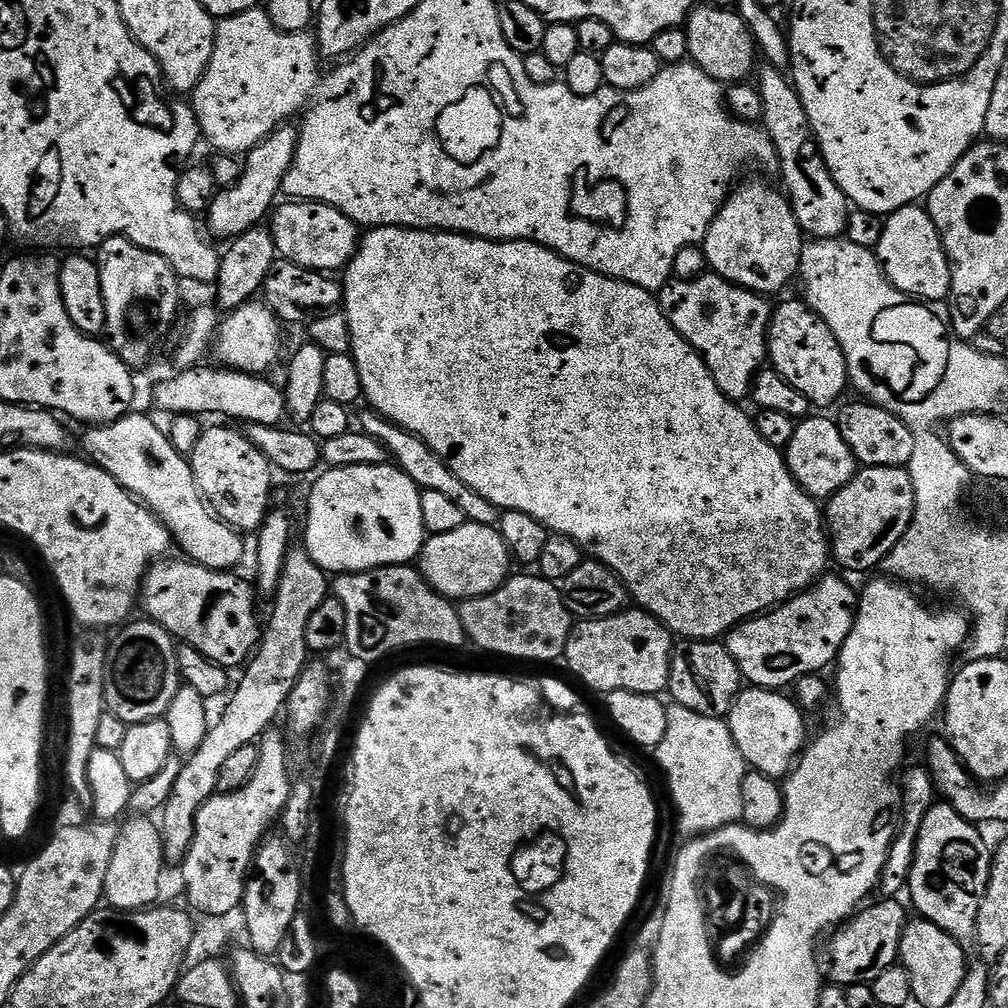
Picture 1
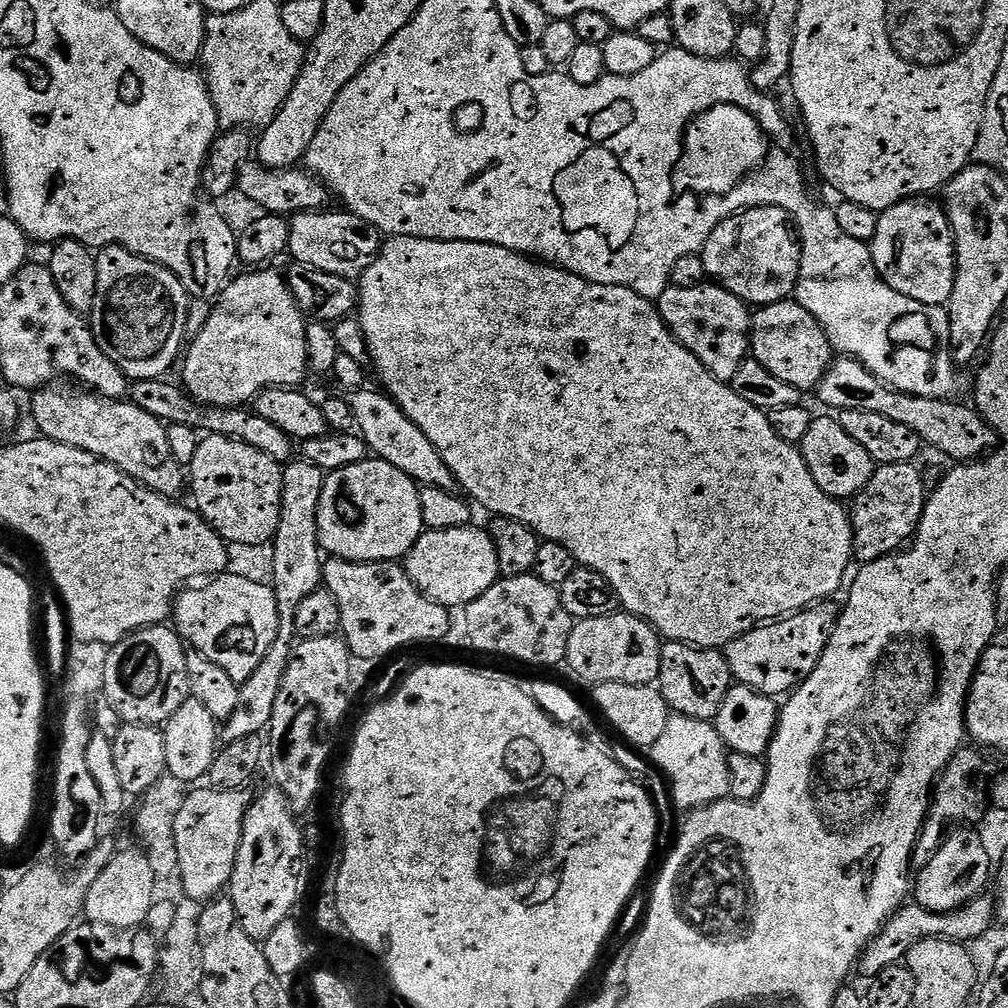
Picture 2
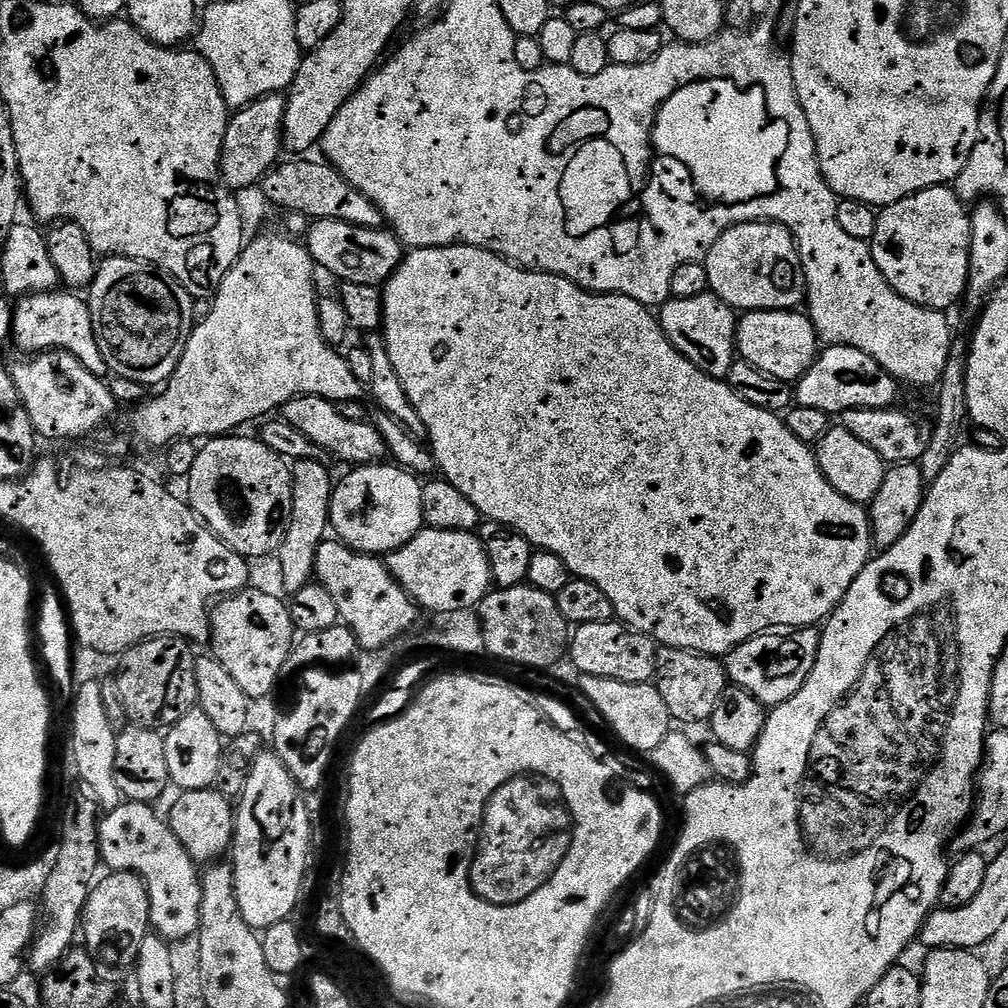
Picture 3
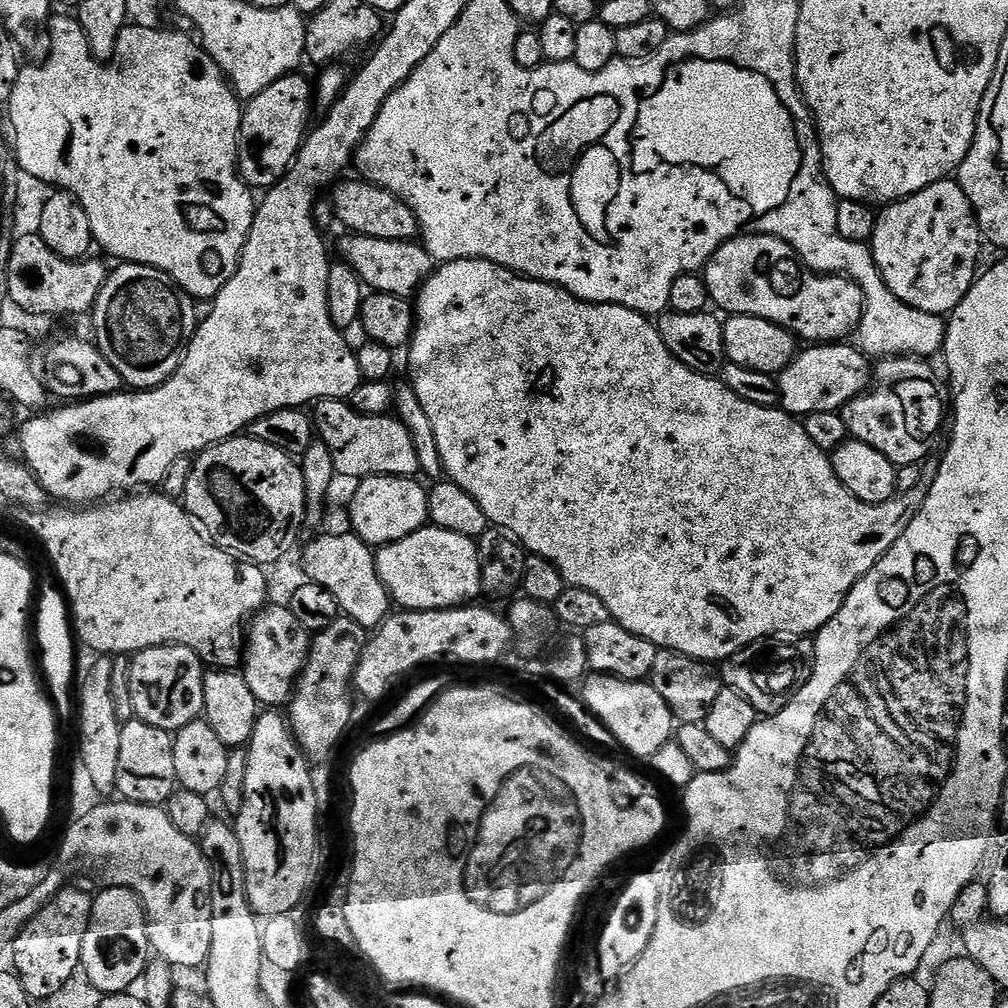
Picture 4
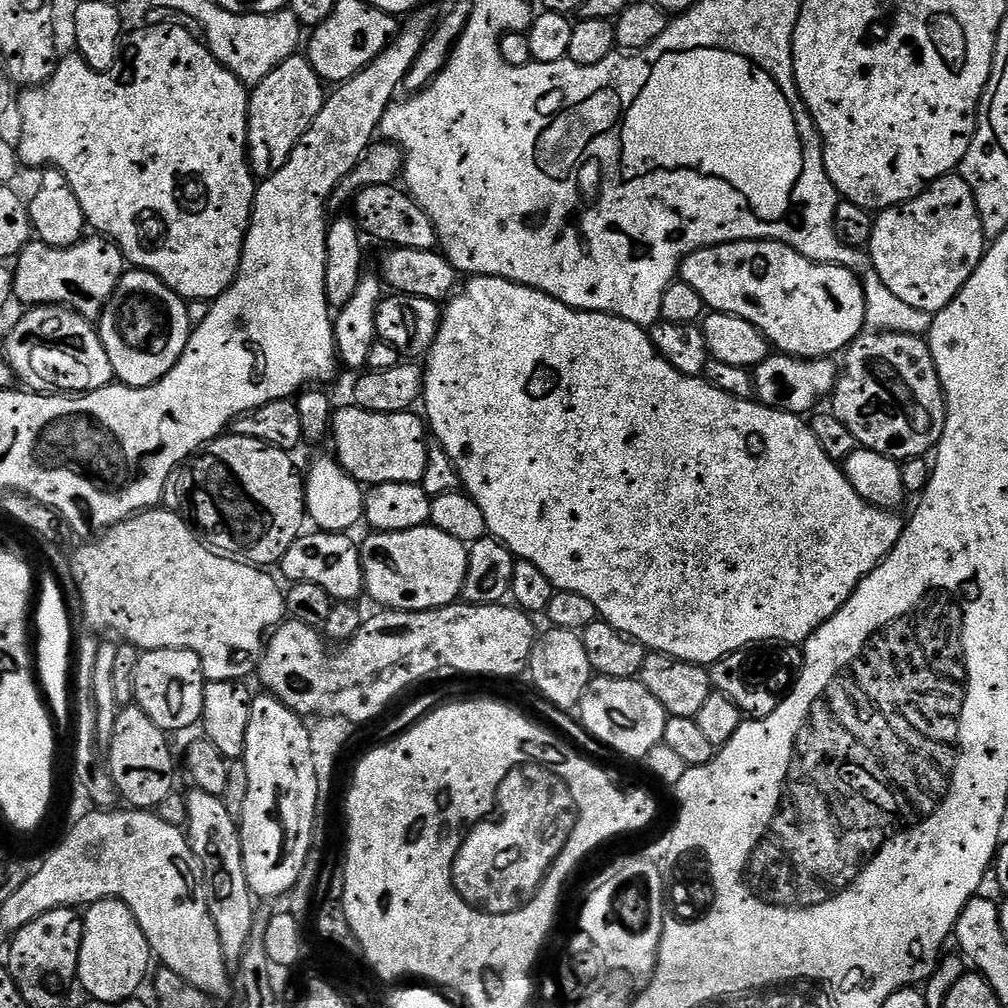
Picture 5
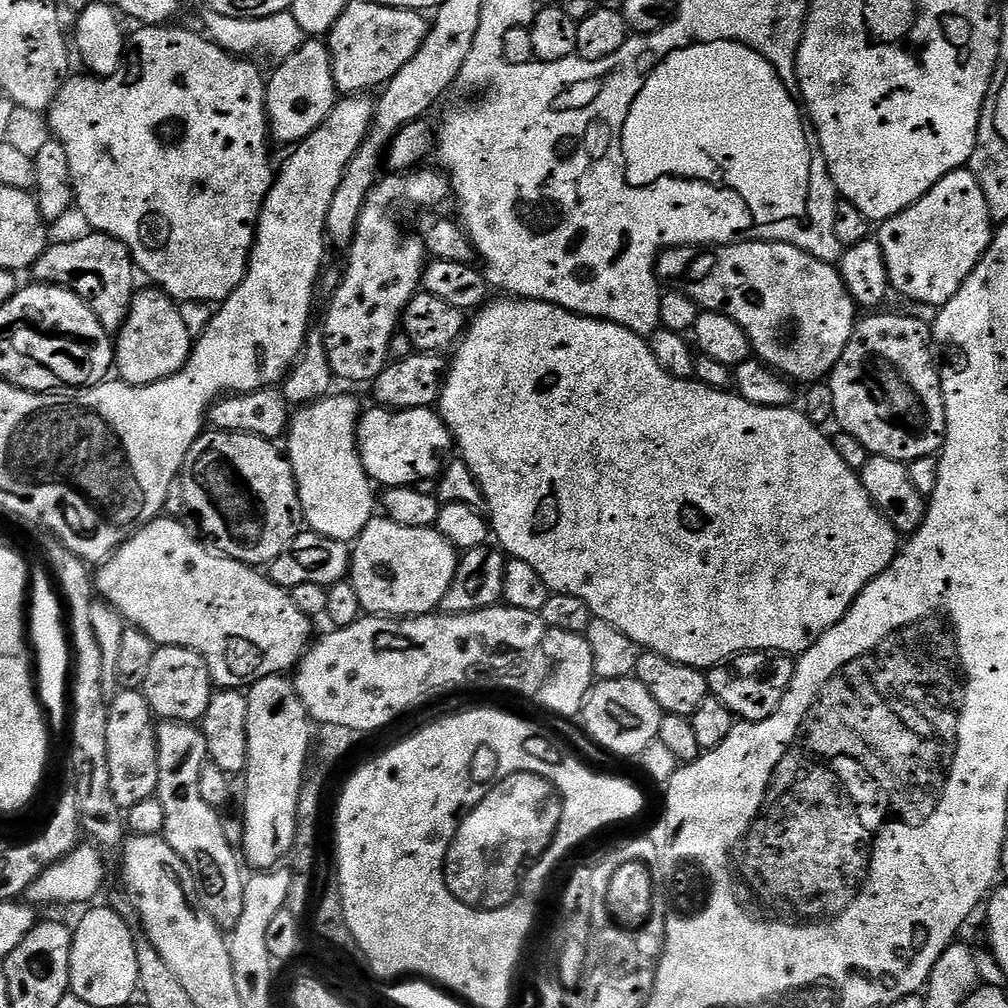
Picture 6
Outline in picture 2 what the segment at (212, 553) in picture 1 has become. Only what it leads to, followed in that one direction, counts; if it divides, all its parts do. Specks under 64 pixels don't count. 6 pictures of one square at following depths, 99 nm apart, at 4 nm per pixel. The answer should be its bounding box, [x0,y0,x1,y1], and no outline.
[32,386,186,498]

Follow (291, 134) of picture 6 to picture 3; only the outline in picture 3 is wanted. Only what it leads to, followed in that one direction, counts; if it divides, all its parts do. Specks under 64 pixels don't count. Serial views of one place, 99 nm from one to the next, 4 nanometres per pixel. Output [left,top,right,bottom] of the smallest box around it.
[220,94,285,193]

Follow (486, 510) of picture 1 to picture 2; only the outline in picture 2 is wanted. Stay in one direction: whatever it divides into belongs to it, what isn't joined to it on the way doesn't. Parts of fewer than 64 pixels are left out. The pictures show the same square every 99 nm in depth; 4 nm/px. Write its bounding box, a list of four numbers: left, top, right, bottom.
[347,390,456,492]

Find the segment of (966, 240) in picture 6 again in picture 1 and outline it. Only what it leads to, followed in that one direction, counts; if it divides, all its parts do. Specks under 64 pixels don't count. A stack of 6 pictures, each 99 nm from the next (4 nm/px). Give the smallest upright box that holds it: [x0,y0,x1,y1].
[875,203,952,300]

